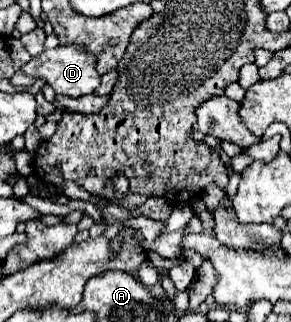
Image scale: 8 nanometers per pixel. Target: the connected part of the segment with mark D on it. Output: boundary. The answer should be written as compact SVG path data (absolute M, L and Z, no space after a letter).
M58 46L54 50L44 50L40 56L34 56L30 62L22 66L22 72L32 78L42 78L46 80L56 94L64 94L70 98L92 94L96 86L100 86L100 74L96 72L96 60L86 54L78 46Z

